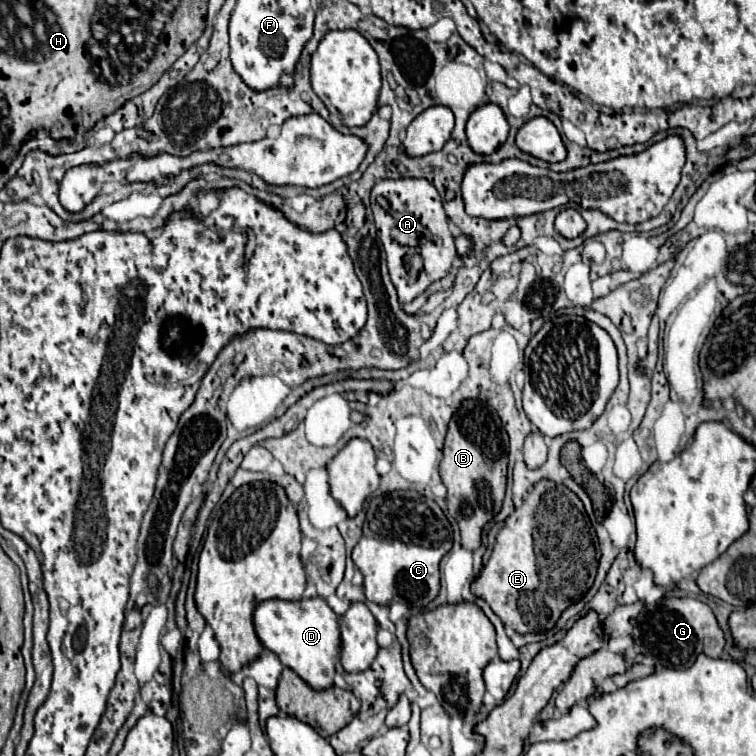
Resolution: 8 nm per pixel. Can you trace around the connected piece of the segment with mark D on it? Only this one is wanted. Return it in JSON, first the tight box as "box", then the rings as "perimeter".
{"box":[253,599,339,689],"perimeter":[[[267,599],[257,603],[253,623],[261,645],[273,651],[281,663],[293,669],[305,683],[309,683],[313,689],[327,689],[333,685],[335,661],[339,655],[339,625],[337,615],[325,603],[325,599]]]}

